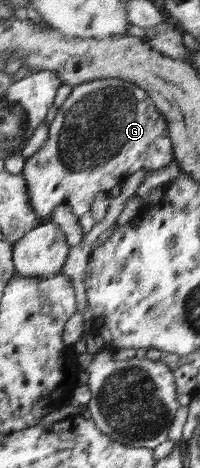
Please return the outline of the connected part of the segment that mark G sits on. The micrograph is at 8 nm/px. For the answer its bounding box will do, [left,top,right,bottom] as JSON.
[22,78,175,222]

